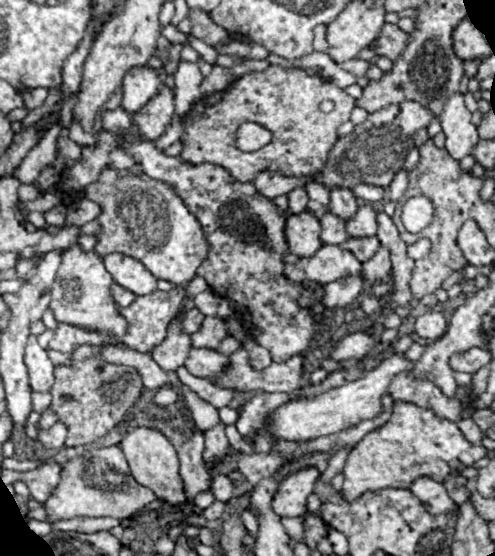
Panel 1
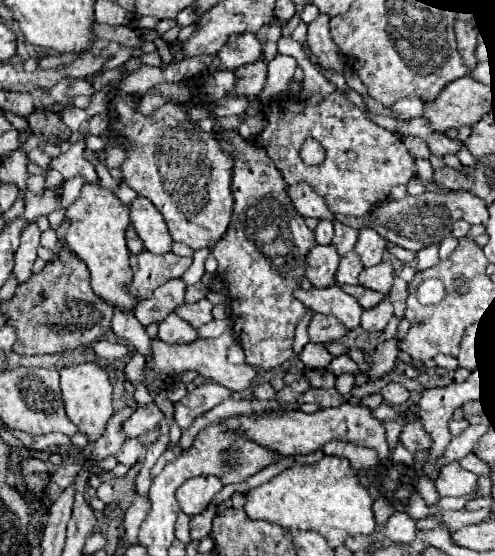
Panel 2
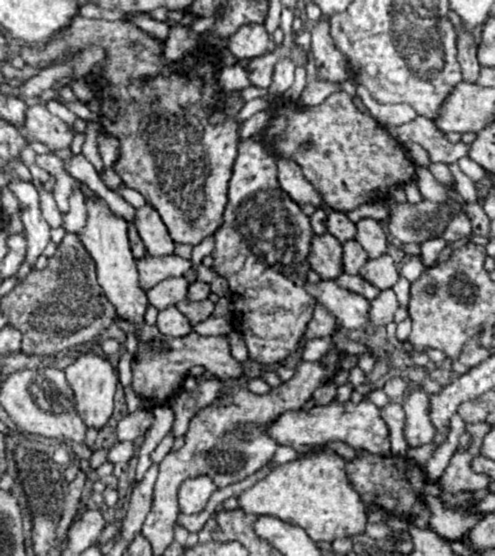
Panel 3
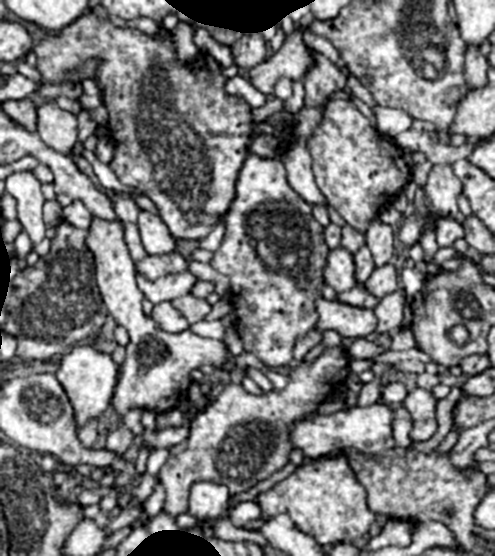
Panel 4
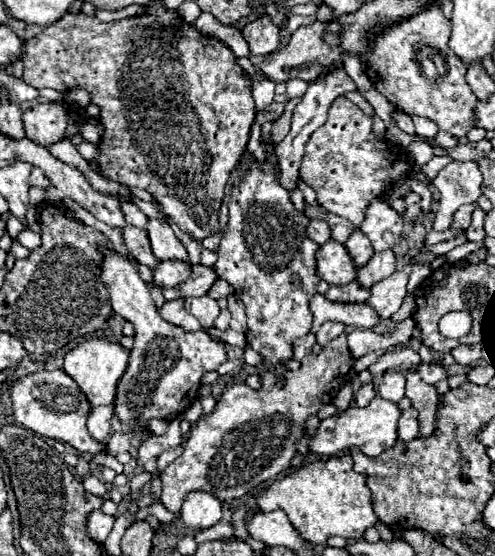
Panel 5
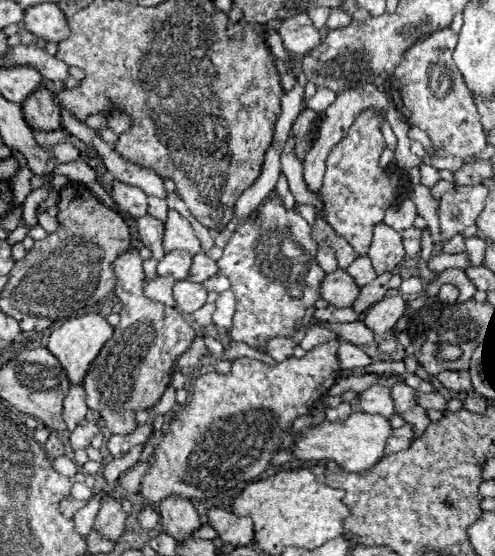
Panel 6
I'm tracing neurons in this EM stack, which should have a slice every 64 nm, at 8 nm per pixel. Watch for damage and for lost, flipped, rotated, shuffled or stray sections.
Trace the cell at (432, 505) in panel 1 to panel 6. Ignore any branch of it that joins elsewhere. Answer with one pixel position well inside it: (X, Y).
(235, 531)

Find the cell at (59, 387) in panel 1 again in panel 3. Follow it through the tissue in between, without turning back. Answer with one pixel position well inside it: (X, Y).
(63, 306)

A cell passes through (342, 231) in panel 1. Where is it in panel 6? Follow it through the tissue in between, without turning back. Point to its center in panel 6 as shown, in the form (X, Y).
(362, 271)

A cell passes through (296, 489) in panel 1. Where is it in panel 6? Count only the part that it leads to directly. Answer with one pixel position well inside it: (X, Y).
(181, 520)

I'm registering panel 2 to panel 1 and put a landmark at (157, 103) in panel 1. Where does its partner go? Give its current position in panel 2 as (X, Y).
(244, 77)

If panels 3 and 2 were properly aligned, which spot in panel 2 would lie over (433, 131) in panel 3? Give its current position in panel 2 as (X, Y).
(435, 128)

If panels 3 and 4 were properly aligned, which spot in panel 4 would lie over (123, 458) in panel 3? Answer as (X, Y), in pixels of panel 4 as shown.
(119, 463)

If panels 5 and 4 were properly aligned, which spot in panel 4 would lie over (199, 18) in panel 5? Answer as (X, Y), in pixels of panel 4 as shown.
(198, 33)

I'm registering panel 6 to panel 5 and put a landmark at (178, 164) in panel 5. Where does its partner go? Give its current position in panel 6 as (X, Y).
(198, 157)

